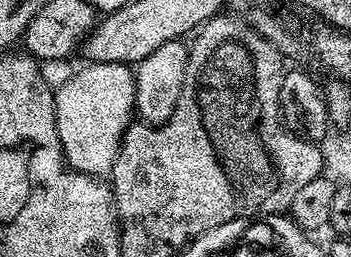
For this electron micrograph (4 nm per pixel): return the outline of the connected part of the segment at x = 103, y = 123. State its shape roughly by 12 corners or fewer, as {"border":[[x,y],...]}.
{"border":[[89,63],[56,86],[70,169],[104,178],[135,117],[135,73]]}

